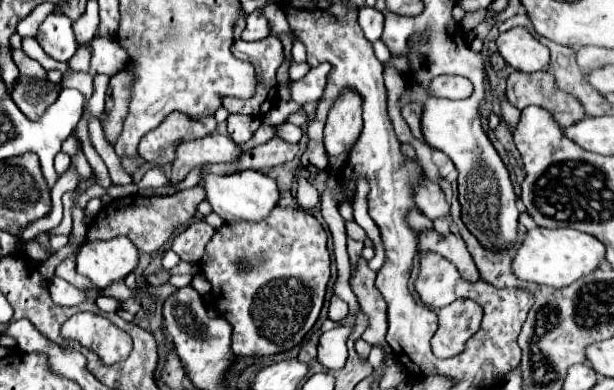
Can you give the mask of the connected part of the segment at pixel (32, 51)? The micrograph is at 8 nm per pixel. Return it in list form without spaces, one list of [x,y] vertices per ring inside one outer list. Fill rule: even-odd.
[[[23,38],[23,52],[29,56],[29,58],[33,58],[33,60],[37,60],[45,70],[61,70],[61,74],[69,74],[69,66],[65,64],[65,62],[57,62],[57,60],[53,60],[53,58],[49,58],[45,52],[43,52],[43,48],[35,42],[35,38]]]

